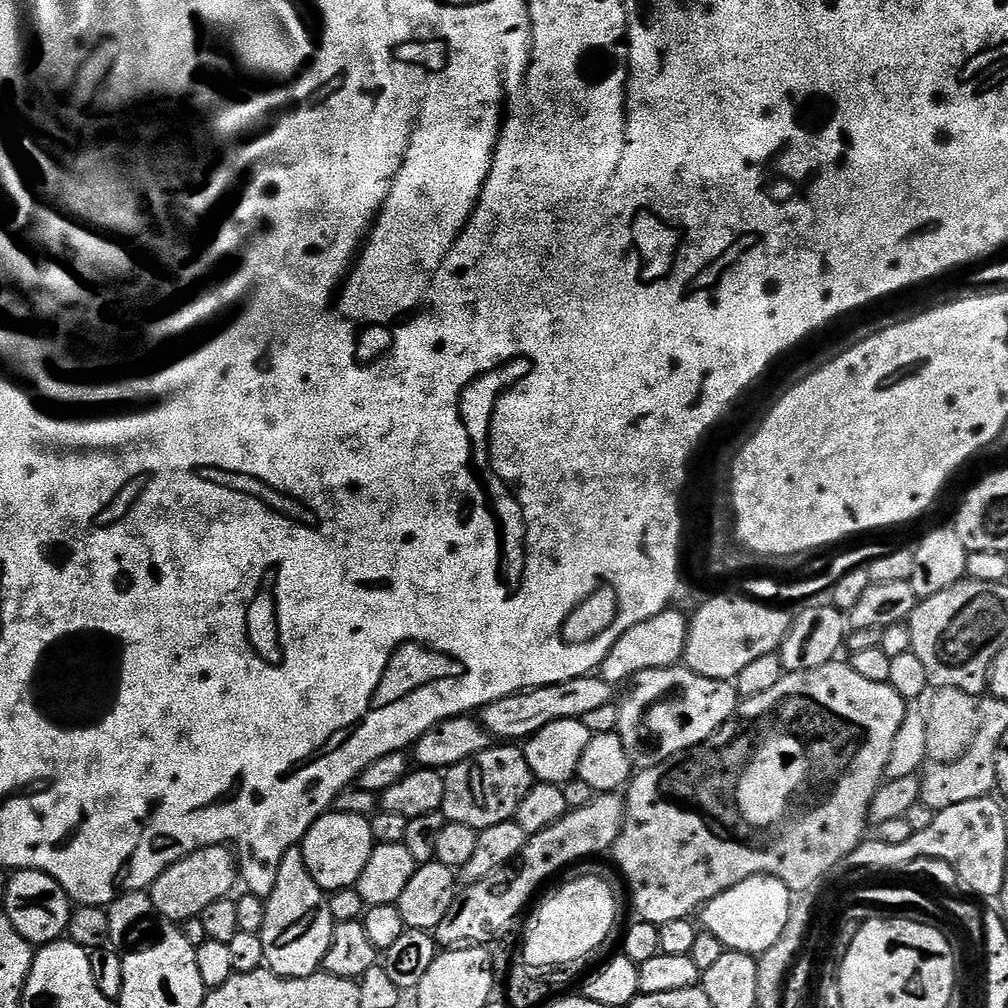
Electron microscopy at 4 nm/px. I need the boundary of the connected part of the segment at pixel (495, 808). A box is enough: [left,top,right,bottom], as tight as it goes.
[440,746,533,830]

